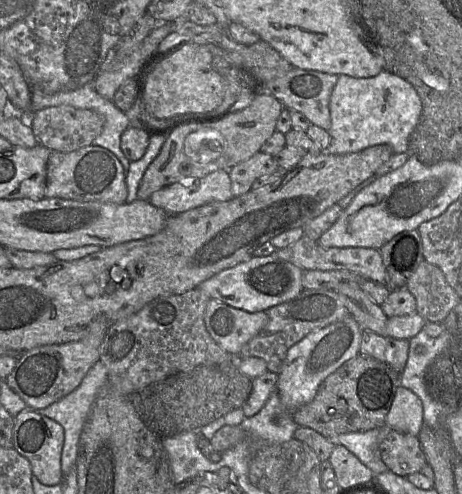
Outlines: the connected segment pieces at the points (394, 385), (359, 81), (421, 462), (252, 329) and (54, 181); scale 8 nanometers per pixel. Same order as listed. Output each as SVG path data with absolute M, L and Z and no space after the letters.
M359 353L325 378L314 399L293 412L293 420L330 440L336 440L343 433L381 428L385 426L386 416L400 385L400 372L383 361Z
M381 71L370 78L355 78L347 75L339 75L336 85L330 96L329 102L331 126L327 131L330 135L330 143L325 151L332 155L355 153L365 148L388 144L395 154L407 153L408 138L415 128L421 115L421 100L413 86L388 71Z
M390 430L379 443L379 454L392 473L407 477L427 464L417 436Z
M210 298L205 326L213 340L225 351L238 355L243 346L267 324L267 311L247 312Z
M94 144L72 152L51 151L47 163L45 197L125 203L127 186L124 168L111 151Z

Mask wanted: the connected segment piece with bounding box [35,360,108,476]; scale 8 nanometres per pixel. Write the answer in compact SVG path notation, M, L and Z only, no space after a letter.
M101 360L97 361L84 376L80 385L70 394L46 408L35 410L37 413L58 422L64 429L64 444L61 454L61 468L64 476L75 469L78 444L84 424L92 406L100 393L108 386L107 369Z

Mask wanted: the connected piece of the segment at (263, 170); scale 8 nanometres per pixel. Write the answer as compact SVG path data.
M257 152L251 158L229 169L233 197L241 196L252 189L254 181L280 171L273 156Z

